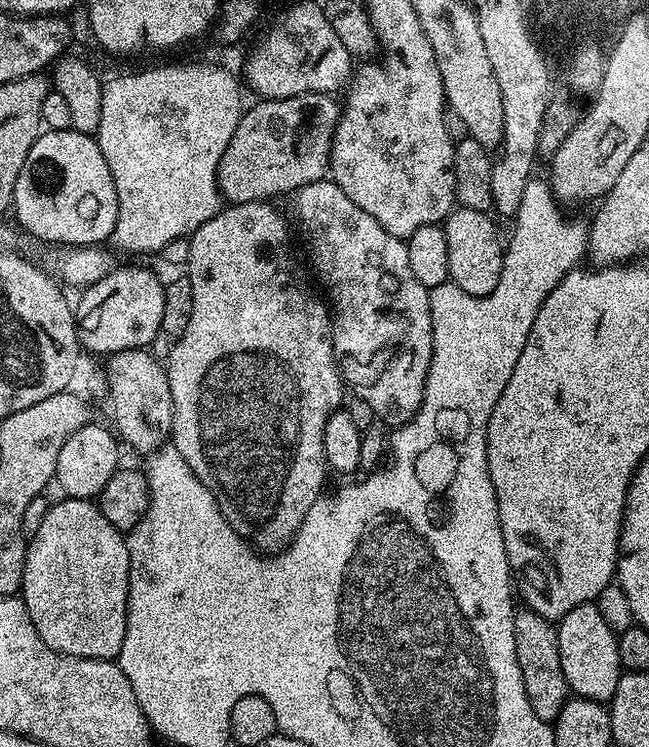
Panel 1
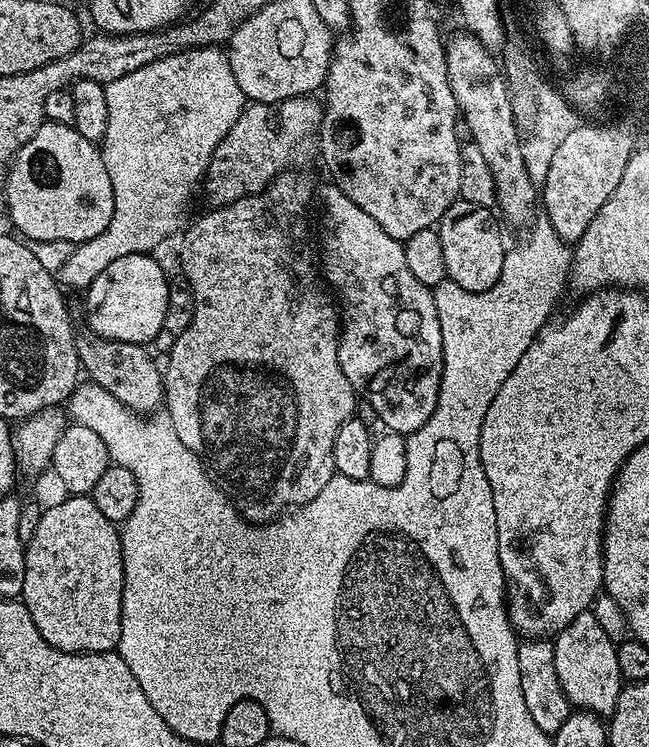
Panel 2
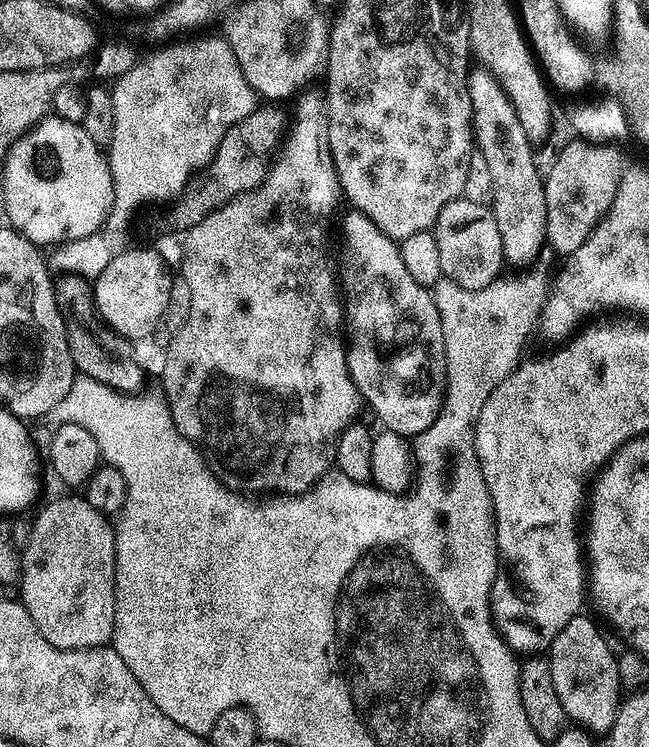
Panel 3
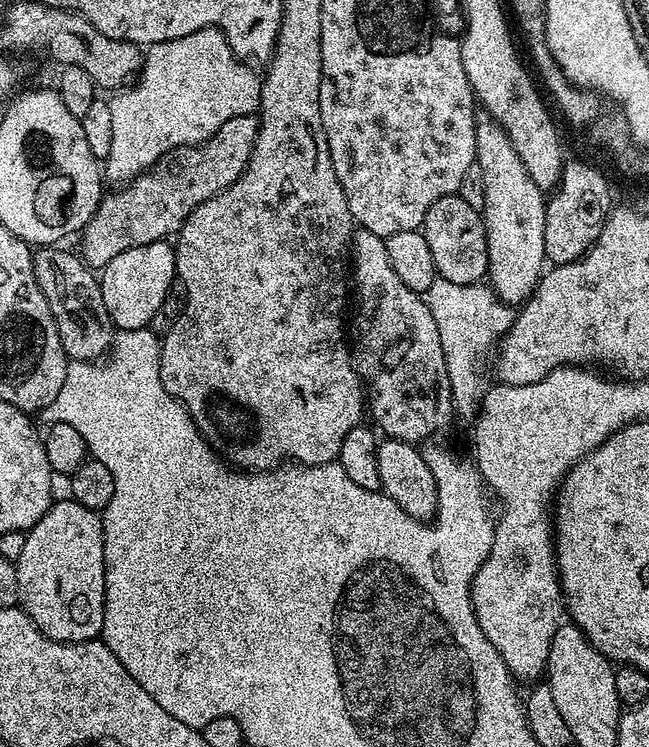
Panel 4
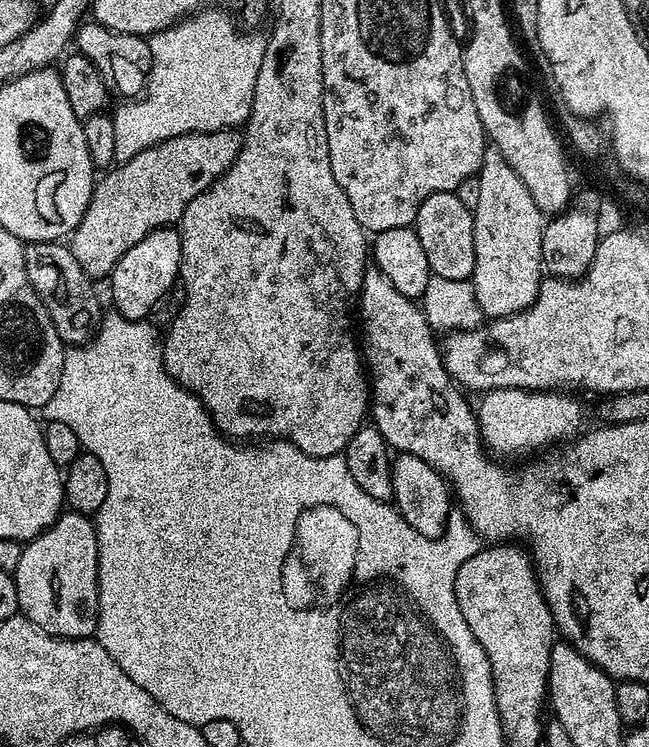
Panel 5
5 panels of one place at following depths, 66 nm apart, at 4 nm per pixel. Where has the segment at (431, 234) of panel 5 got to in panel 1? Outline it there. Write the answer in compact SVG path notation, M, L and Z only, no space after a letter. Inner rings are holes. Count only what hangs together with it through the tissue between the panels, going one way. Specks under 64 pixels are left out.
M456 206L442 224L446 234L446 250L450 250L448 279L462 286L462 290L471 296L490 294L494 286L498 286L502 274L505 245L502 240L500 244L500 232L490 217L488 212Z

